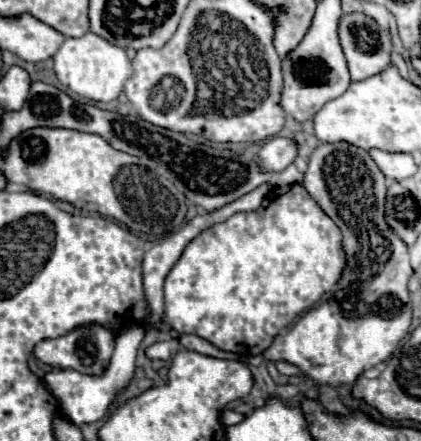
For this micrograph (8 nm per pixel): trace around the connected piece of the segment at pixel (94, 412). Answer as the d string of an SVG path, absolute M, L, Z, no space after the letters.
M134 325L128 331L120 333L116 339L116 353L112 355L110 367L106 369L104 375L92 377L92 375L82 375L72 369L60 369L60 371L50 371L42 377L44 387L58 399L62 411L72 419L72 423L82 425L82 423L92 423L98 421L106 415L106 409L114 401L114 395L128 385L128 381L134 375L134 361L136 361L136 351L144 339L144 329Z

